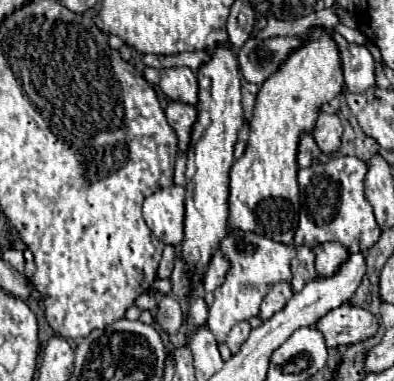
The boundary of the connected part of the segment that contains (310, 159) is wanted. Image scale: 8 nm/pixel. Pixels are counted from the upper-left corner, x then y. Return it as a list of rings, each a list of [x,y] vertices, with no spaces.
[[[303,134],[301,142],[299,142],[299,154],[297,154],[299,168],[307,168],[307,166],[311,166],[313,162],[317,162],[319,156],[321,156],[321,150],[317,148],[313,136],[311,136],[311,134]]]

